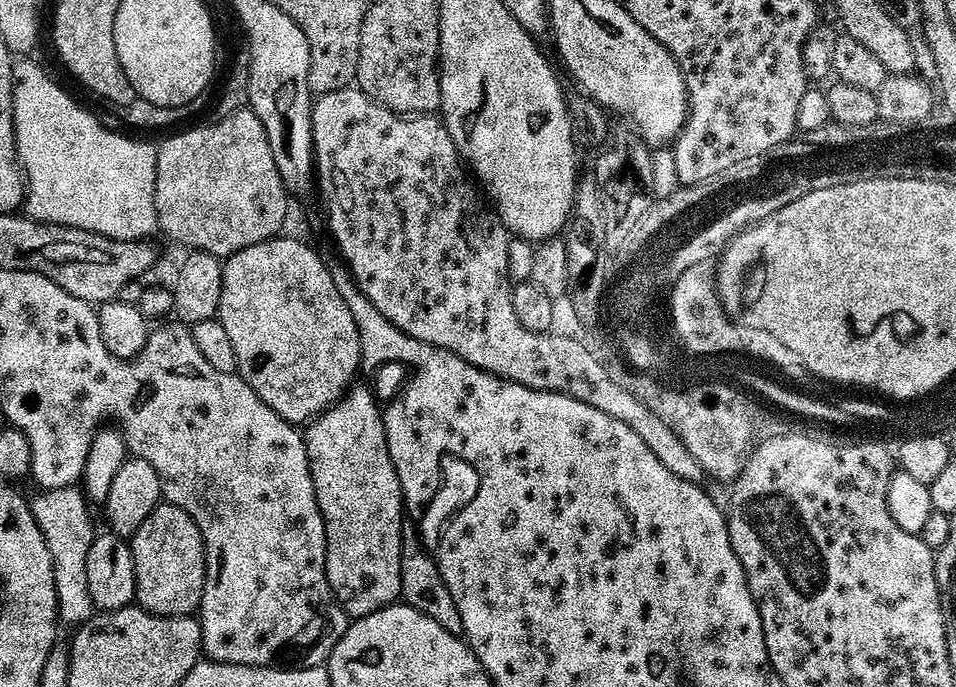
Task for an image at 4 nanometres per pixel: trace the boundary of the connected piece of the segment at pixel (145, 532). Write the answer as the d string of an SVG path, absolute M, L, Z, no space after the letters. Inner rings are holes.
M160 506L139 529L140 552L135 553L134 591L139 607L157 614L192 614L201 607L206 591L208 564L204 540L196 524L175 506Z

